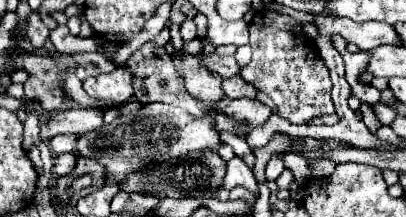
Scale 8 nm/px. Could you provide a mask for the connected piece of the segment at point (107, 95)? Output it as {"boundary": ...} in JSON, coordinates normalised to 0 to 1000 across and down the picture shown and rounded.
{"boundary":[[[291,309],[276,336],[241,346],[236,364],[212,364],[207,419],[246,465],[315,475],[325,456],[325,346]]]}

